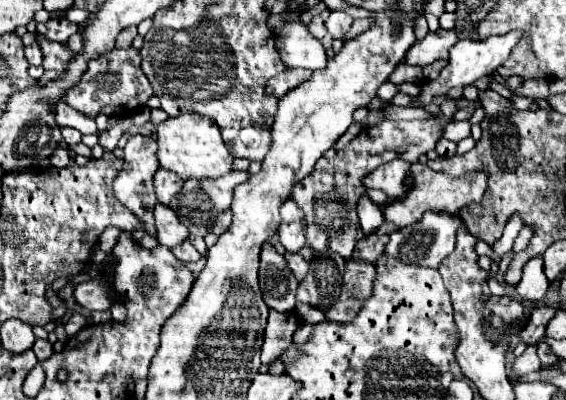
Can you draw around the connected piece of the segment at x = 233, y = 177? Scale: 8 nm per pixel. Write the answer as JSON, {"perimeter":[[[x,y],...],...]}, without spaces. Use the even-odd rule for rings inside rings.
{"perimeter":[[[232,170],[230,174],[222,176],[222,178],[206,178],[206,182],[198,182],[198,180],[186,180],[184,188],[180,194],[176,194],[170,200],[170,208],[176,210],[178,218],[188,226],[190,234],[202,236],[204,232],[212,230],[216,218],[220,212],[228,210],[232,204],[232,190],[236,184],[246,182],[250,178],[250,172],[240,172],[240,170]]]}

